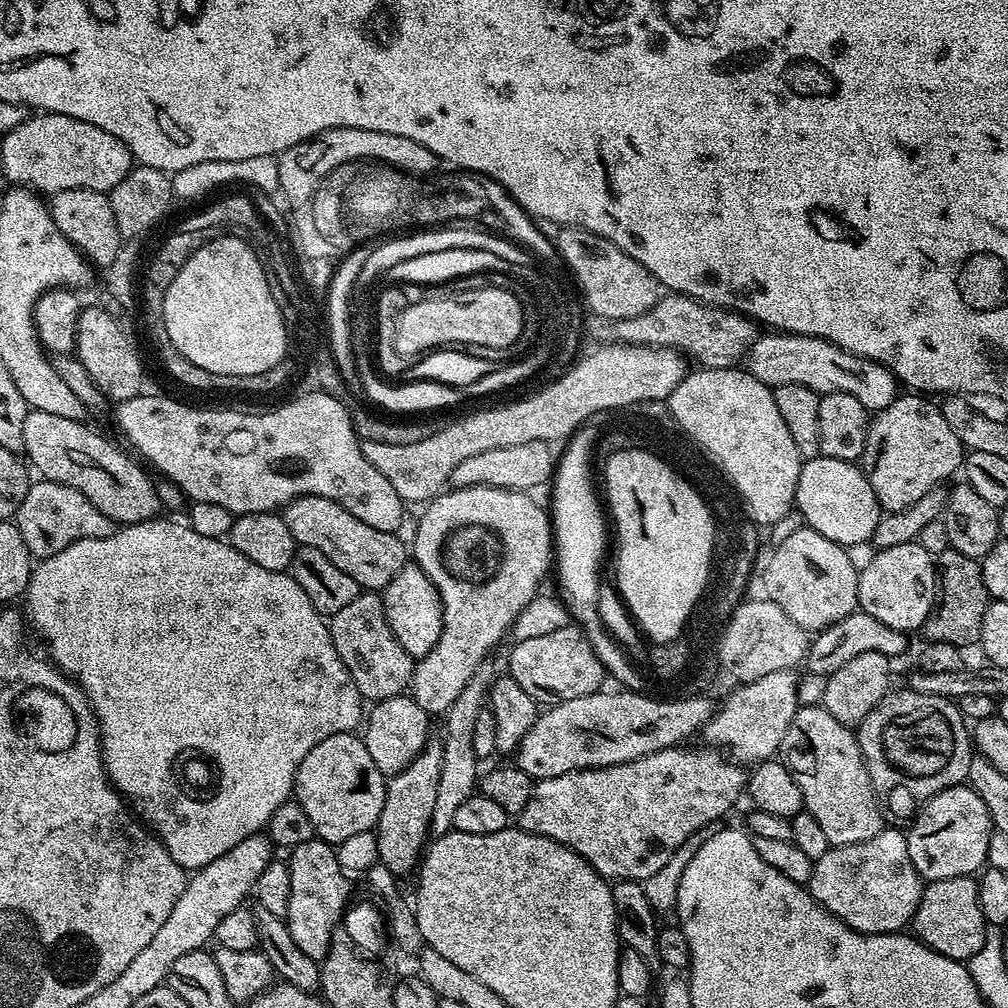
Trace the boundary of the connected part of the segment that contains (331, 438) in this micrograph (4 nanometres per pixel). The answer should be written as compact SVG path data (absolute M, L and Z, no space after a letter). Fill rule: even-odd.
M305 391L303 394L297 395L296 398L297 400L292 400L289 404L284 404L281 408L274 409L273 412L256 413L231 412L228 408L191 408L190 405L183 404L180 400L171 400L168 396L139 394L129 400L121 400L115 405L116 428L124 435L125 441L123 440L123 443L153 473L155 473L154 471L161 472L164 475L161 477L165 481L177 484L180 487L180 491L184 493L189 501L215 502L217 506L226 506L226 510L230 510L236 516L244 516L247 512L275 513L281 506L290 503L291 500L297 500L300 496L321 496L322 498L330 498L334 502L338 502L346 510L350 510L350 514L354 514L354 518L366 522L366 526L374 526L374 530L396 532L399 529L399 524L404 520L405 501L401 500L399 494L394 490L394 486L390 486L390 482L386 482L386 478L382 473L374 470L374 466L370 466L370 462L366 462L362 441L355 432L354 416L344 409L345 401L328 396L327 393L321 391Z

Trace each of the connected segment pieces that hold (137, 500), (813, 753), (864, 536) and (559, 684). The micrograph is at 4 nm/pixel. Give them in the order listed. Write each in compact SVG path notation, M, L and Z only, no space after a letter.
M30 410L23 427L23 451L31 467L37 469L43 479L68 485L84 494L117 526L157 519L159 512L156 511L161 511L162 505L141 461L129 455L119 443L111 444L86 425L58 414Z
M823 706L797 707L790 722L790 730L786 730L786 738L782 738L780 743L779 755L792 772L794 782L798 782L798 790L802 790L804 811L814 814L814 819L818 826L822 826L829 845L866 842L885 827L886 816L876 798L876 791L872 789L870 774L864 765L864 756L860 753L857 733L849 725L838 722L838 718L834 718L834 714L830 714Z
M822 455L801 463L794 508L804 515L807 527L845 546L871 541L882 515L880 503L864 476L863 467L850 460Z
M570 622L566 626L562 626L562 630L553 630L551 634L541 634L539 638L526 638L525 640L516 640L513 643L512 653L508 656L508 668L506 668L507 675L514 678L514 682L518 682L518 686L522 686L522 690L526 690L526 694L530 694L530 698L534 698L537 705L551 706L558 702L570 702L570 698L586 698L586 694L594 694L601 691L605 687L604 680L606 681L606 673L602 662L598 662L598 654L594 654L590 642L586 642L586 634L582 629L576 627L575 623Z

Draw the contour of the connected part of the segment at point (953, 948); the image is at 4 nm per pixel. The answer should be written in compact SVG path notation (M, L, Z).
M972 876L942 878L925 883L918 910L910 925L916 939L933 948L938 954L946 954L946 958L961 962L966 962L974 954L978 954L989 933L982 906L978 902L979 889L979 883Z

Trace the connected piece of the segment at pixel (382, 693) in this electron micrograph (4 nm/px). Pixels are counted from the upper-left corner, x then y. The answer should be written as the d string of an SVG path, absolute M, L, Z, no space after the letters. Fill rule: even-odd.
M361 591L350 606L342 606L338 614L330 617L330 627L334 650L338 650L365 701L394 698L411 685L414 658L406 654L406 650L402 650L402 642L394 638L394 630L390 630L384 617L383 599L375 591Z

